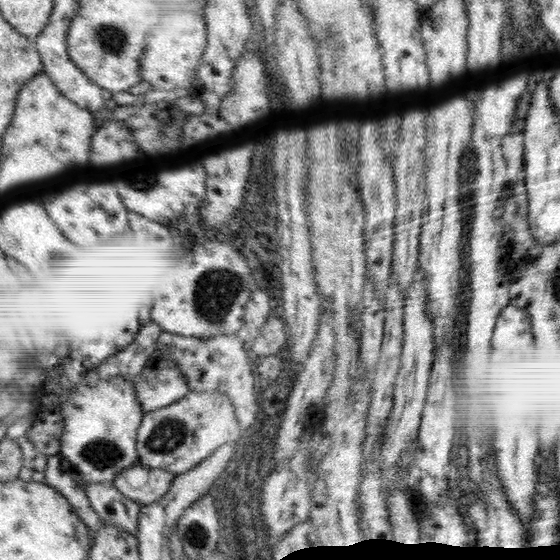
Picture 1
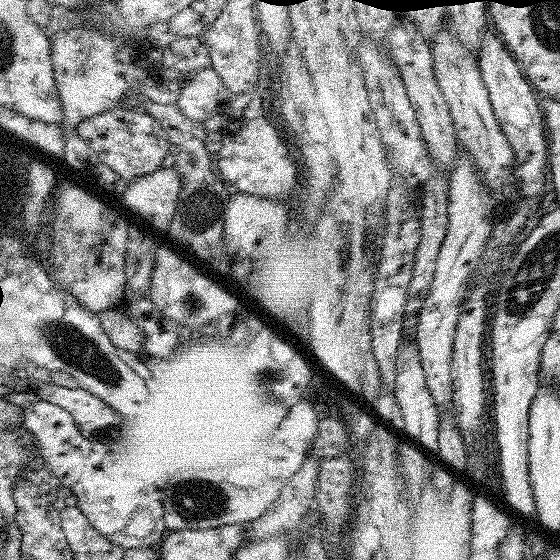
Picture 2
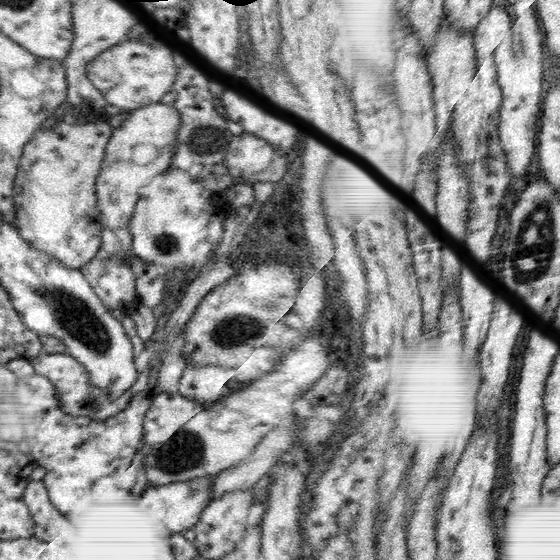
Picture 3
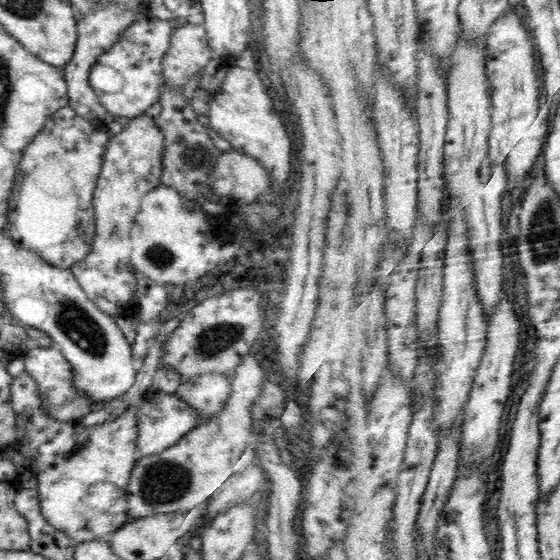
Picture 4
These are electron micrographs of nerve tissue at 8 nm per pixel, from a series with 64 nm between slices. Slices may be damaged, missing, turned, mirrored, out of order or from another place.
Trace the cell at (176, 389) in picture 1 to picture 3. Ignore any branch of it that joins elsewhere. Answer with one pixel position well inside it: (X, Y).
(169, 413)

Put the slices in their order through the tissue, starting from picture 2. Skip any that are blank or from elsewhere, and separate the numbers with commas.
2, 3, 4, 1

